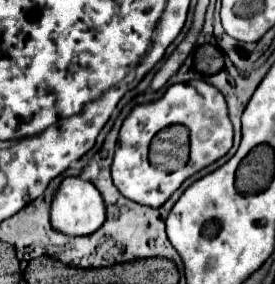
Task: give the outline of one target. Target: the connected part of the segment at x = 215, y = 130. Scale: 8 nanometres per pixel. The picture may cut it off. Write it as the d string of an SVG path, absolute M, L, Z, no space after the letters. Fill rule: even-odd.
M206 81L170 85L162 95L162 99L134 107L132 113L122 123L112 163L112 181L118 187L118 191L130 201L148 207L162 207L164 201L184 183L184 179L198 173L216 159L224 157L230 151L230 147L232 147L232 123L228 119L226 101L222 93ZM170 125L186 125L190 129L190 161L186 163L186 167L168 173L148 163L148 145L160 129Z

